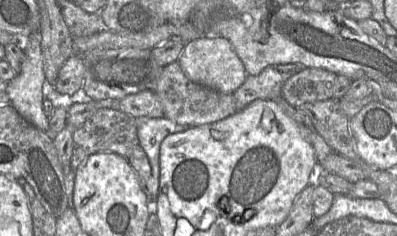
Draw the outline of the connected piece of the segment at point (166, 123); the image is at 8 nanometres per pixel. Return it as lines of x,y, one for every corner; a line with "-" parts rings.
140,116
135,118
135,122
139,144
146,153
151,165
151,176
145,184
145,192
148,194
148,211
149,213
156,213
161,142
167,135
182,132
190,126
177,124
165,117
151,118

